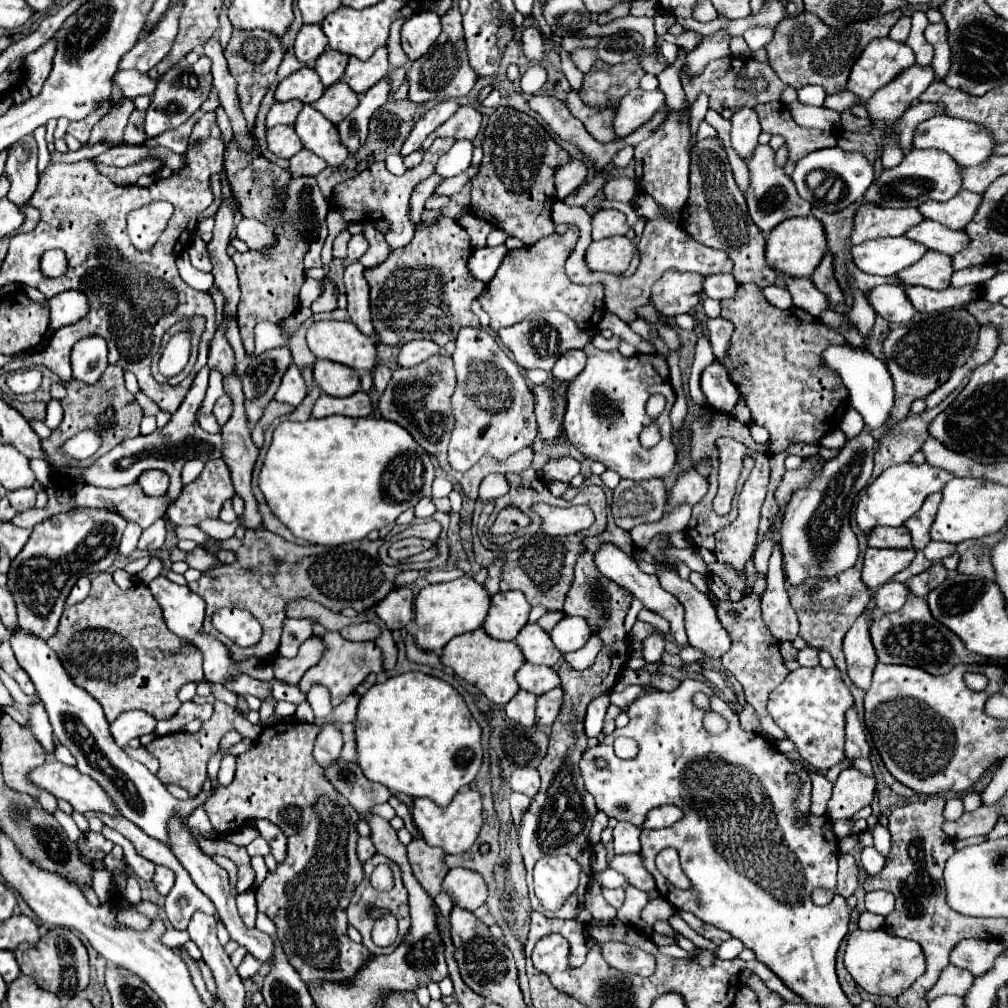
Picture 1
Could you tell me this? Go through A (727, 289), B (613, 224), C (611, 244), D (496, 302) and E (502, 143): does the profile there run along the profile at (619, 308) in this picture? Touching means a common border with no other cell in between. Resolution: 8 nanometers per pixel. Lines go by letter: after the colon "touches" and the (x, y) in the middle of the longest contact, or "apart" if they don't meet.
A: touches (717, 273)
B: touches (590, 229)
C: touches (595, 270)
D: touches (582, 282)
E: touches (550, 212)

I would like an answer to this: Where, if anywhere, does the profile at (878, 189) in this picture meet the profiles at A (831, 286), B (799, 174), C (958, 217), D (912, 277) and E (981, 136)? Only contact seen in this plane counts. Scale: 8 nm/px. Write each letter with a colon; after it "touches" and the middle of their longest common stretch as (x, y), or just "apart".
A: apart
B: touches (867, 189)
C: touches (941, 200)
D: apart
E: touches (941, 151)

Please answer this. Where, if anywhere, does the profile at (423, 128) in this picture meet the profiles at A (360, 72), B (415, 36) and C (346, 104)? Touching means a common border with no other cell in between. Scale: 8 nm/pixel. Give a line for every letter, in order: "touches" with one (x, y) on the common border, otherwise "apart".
A: apart
B: apart
C: apart

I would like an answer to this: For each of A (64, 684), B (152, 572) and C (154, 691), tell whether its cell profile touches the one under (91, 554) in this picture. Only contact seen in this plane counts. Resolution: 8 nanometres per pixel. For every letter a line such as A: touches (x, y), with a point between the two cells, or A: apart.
A: touches (32, 633)
B: apart
C: touches (58, 622)

